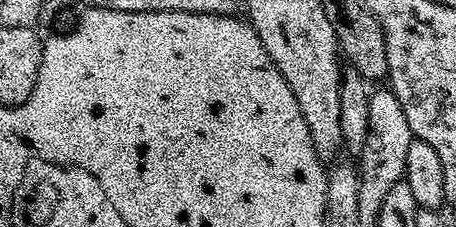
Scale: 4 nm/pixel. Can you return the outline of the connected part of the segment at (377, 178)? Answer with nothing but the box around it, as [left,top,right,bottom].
[359,89,414,208]

